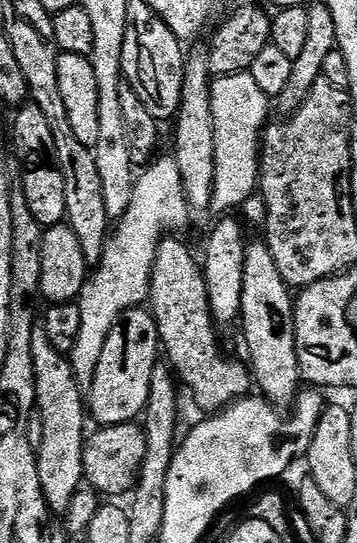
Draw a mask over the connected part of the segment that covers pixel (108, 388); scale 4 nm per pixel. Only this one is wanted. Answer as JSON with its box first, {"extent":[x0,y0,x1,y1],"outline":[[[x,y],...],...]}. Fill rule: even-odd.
{"extent":[87,307,162,425],"outline":[[[148,307],[132,308],[117,317],[103,345],[93,385],[87,390],[87,412],[98,420],[98,425],[131,424],[144,413],[151,394],[151,374],[159,363],[162,348],[157,323]]]}

